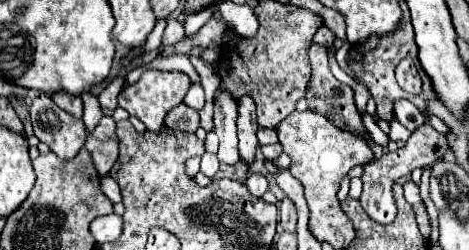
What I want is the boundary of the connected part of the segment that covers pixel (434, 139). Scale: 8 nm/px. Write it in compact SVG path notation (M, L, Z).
M421 125L419 129L413 131L413 135L407 139L405 147L401 149L395 149L395 151L389 151L385 155L381 155L379 159L375 161L369 161L363 165L363 173L361 173L361 179L363 179L363 193L361 193L361 205L363 209L367 211L367 215L371 219L375 219L377 223L391 223L395 219L395 199L393 199L393 183L405 175L409 175L413 169L417 167L425 167L425 165L431 165L435 161L439 161L445 151L449 149L447 145L447 139L445 135L441 135L439 131L435 131L431 125Z

